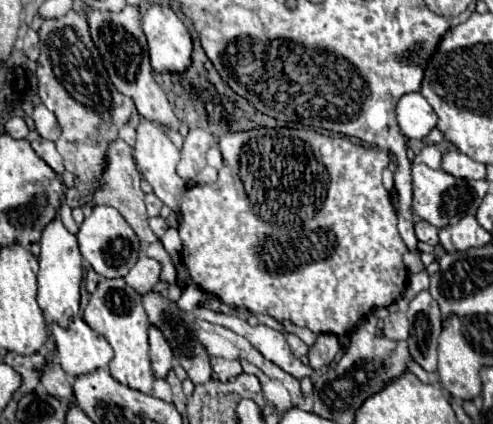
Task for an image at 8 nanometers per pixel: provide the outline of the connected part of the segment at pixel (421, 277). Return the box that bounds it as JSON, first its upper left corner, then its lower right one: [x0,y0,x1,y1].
[404,271,428,297]

